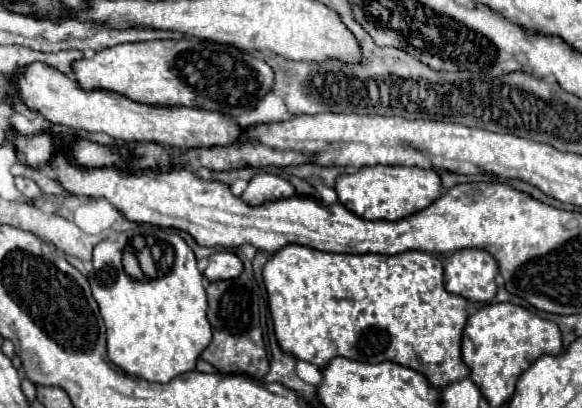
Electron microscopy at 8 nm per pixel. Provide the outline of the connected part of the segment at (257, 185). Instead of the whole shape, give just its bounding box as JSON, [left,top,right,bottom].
[242,174,294,206]

